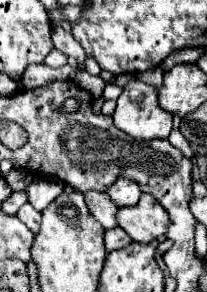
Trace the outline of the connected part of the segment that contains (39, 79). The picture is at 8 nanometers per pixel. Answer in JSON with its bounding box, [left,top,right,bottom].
[21,64,77,90]

